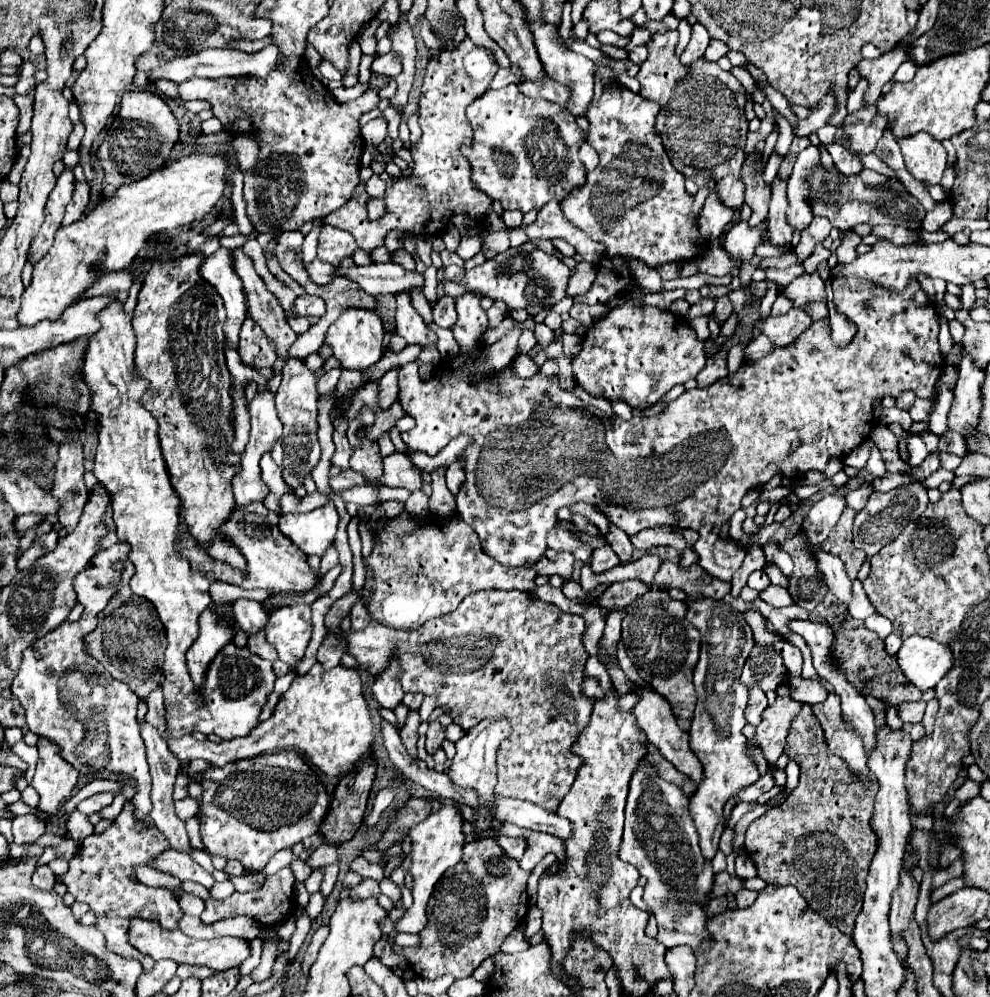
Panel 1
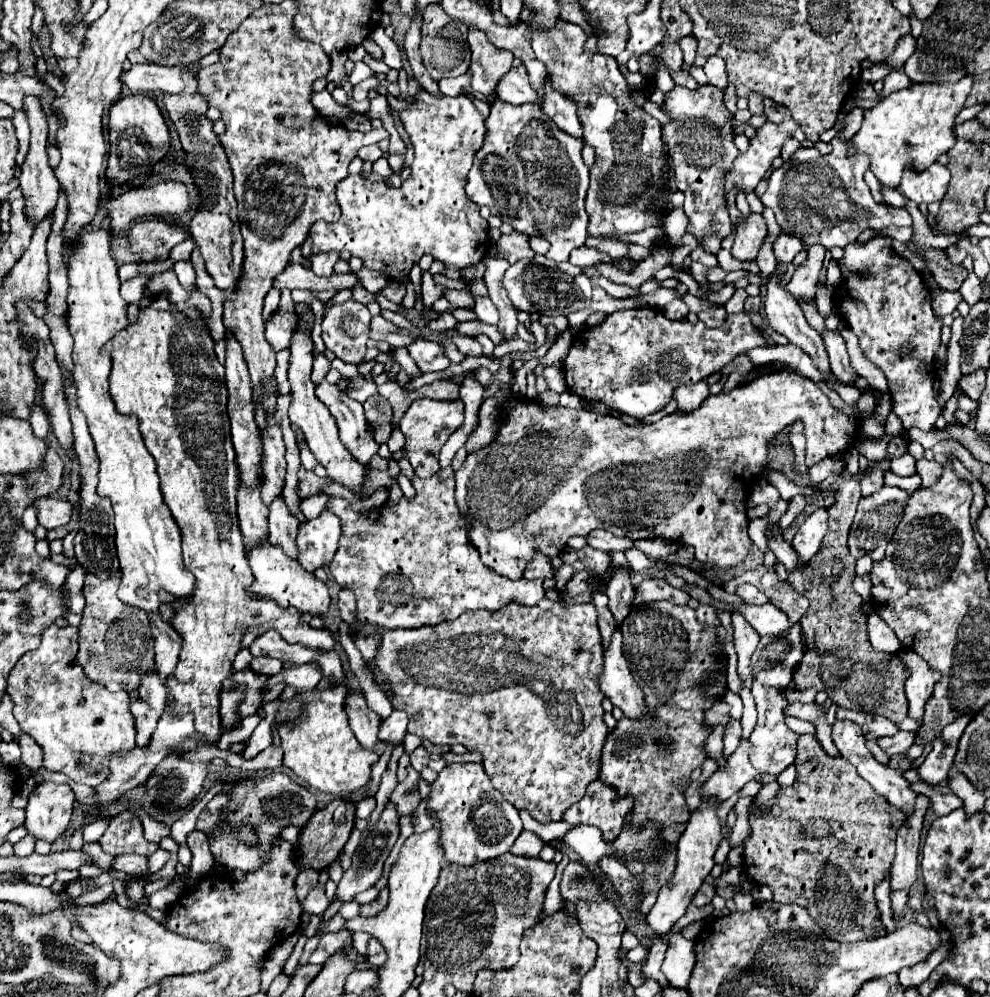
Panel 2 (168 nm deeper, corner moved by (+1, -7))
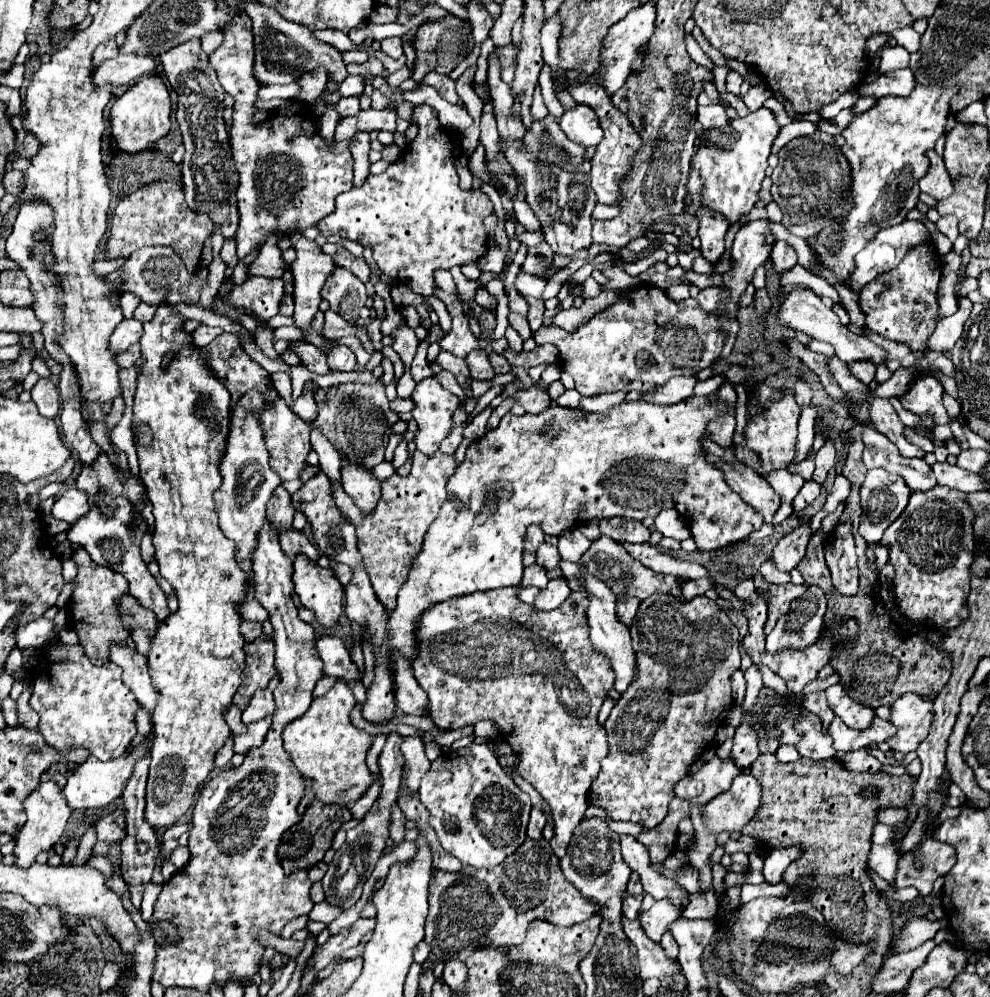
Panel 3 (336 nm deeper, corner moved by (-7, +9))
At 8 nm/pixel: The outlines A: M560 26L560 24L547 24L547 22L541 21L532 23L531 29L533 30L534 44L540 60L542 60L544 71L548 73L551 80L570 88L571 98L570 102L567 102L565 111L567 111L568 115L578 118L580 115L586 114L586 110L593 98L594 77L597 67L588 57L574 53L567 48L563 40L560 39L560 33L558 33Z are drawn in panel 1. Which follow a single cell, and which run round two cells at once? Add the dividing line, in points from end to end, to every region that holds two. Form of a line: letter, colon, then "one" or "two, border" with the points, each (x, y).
A: one

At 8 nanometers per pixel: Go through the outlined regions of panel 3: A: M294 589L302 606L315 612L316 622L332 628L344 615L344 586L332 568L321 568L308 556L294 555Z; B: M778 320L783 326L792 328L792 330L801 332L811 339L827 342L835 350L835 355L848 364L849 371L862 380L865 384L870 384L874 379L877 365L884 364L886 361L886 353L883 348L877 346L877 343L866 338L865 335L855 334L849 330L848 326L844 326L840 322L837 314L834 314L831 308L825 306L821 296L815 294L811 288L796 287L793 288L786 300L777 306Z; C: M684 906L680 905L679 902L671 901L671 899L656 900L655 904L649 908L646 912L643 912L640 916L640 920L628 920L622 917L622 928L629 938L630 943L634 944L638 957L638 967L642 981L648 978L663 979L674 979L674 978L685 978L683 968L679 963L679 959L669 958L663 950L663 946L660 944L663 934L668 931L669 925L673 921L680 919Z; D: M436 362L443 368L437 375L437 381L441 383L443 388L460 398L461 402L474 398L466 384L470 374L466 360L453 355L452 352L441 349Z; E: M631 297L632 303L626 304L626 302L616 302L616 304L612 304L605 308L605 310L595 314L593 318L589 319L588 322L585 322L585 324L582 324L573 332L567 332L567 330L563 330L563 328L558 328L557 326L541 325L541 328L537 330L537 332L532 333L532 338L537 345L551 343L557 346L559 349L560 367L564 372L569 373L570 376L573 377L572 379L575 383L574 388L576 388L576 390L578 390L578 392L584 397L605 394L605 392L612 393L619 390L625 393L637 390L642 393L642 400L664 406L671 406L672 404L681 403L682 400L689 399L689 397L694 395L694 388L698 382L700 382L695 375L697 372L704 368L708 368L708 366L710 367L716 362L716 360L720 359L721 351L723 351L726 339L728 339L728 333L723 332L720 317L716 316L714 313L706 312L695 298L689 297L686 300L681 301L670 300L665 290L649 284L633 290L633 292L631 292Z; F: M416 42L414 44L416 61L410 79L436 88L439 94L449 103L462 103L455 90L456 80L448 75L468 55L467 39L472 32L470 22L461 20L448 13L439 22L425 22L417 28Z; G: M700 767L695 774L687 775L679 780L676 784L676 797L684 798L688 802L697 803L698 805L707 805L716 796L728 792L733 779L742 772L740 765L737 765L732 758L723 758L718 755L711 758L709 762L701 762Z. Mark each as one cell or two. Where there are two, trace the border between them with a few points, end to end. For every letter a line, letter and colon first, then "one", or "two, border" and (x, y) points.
A: one
B: two, border (848, 365), (856, 359), (868, 359), (875, 365)
C: two, border (640, 920), (642, 929), (652, 939), (659, 942)
D: two, border (442, 370), (448, 370), (455, 377), (457, 383), (463, 389), (466, 399)
E: two, border (694, 375), (676, 374), (662, 386), (642, 393)
F: two, border (447, 75), (430, 71), (422, 79), (422, 82)
G: one

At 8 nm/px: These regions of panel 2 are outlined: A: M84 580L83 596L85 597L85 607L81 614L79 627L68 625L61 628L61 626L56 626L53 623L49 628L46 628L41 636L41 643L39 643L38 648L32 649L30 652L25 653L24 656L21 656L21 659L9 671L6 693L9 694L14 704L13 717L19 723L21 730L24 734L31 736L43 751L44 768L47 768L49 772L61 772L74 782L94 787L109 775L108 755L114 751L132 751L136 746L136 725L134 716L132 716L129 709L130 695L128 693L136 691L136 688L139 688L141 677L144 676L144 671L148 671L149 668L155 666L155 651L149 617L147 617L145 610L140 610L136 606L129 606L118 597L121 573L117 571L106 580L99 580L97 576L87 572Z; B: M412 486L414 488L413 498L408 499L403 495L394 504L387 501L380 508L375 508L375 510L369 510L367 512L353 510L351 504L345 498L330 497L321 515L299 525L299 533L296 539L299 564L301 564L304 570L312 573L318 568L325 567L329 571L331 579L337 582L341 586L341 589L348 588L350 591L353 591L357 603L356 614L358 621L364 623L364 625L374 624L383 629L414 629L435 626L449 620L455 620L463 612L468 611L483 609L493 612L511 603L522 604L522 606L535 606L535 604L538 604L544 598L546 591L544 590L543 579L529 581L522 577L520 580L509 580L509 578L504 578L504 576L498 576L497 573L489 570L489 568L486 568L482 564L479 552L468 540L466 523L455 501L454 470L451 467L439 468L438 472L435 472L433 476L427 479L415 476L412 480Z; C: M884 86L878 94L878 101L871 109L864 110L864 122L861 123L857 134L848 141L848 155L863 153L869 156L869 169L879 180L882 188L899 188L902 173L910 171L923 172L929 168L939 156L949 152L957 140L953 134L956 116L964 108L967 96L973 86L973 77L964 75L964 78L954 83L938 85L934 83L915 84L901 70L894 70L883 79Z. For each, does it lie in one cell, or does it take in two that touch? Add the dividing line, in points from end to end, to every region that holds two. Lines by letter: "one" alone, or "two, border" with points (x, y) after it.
A: two, border (78, 627), (75, 659), (84, 675), (109, 690), (124, 690), (127, 693)
B: two, border (324, 509), (330, 511), (340, 521), (341, 531), (337, 548), (327, 567)
C: two, border (912, 83), (895, 91), (878, 101)

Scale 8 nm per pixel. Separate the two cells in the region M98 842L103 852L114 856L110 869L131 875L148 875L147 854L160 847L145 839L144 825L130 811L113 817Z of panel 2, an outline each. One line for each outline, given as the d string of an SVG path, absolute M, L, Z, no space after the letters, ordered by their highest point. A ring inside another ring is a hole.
M130 811L113 817L98 842L103 852L114 857L123 853L151 854L160 847L145 839L144 825Z
M123 853L114 857L110 869L133 875L148 875L147 854Z

